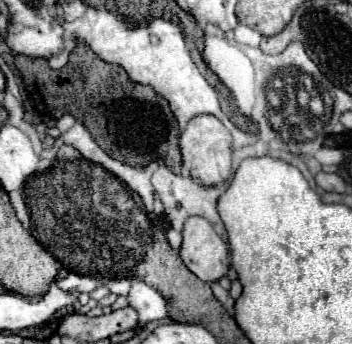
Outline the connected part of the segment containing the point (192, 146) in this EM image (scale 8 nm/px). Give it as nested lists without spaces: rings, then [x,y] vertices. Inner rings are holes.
[[[198,114],[188,122],[186,130],[180,134],[180,152],[184,168],[190,170],[190,176],[196,182],[202,182],[204,186],[214,186],[230,178],[230,140],[230,132],[212,114]]]

